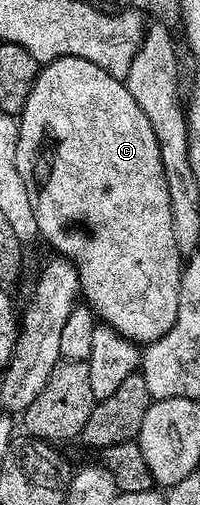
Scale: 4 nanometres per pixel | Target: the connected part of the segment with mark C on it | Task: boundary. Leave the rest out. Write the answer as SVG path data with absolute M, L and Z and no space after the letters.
M60 57L57 61L47 62L41 68L39 75L34 79L34 87L30 87L30 95L26 95L26 103L18 120L18 175L22 175L22 183L26 183L26 191L30 195L30 207L34 211L37 234L41 238L44 236L56 248L53 250L57 254L67 257L75 264L83 300L103 324L109 325L126 339L137 343L156 341L166 331L170 331L170 327L178 319L178 283L182 268L182 250L178 243L174 243L170 191L166 187L162 155L158 151L158 139L154 139L154 127L150 127L150 119L146 119L142 107L134 103L134 95L130 95L127 84L121 78L102 71L102 67L98 67L98 63L90 63L90 59Z

